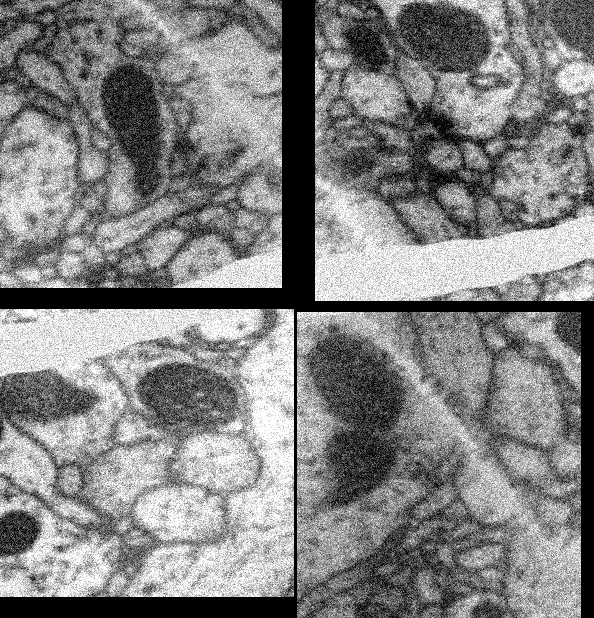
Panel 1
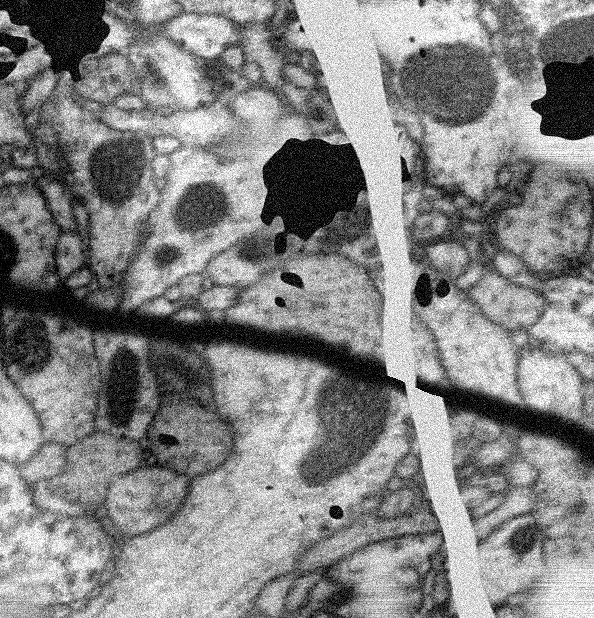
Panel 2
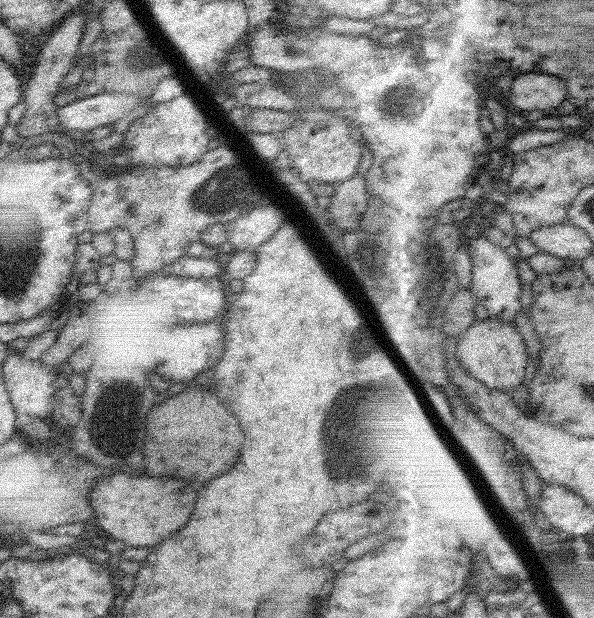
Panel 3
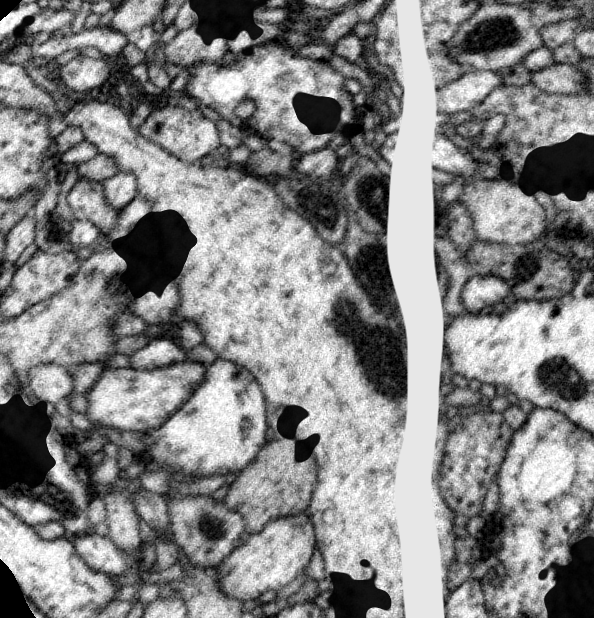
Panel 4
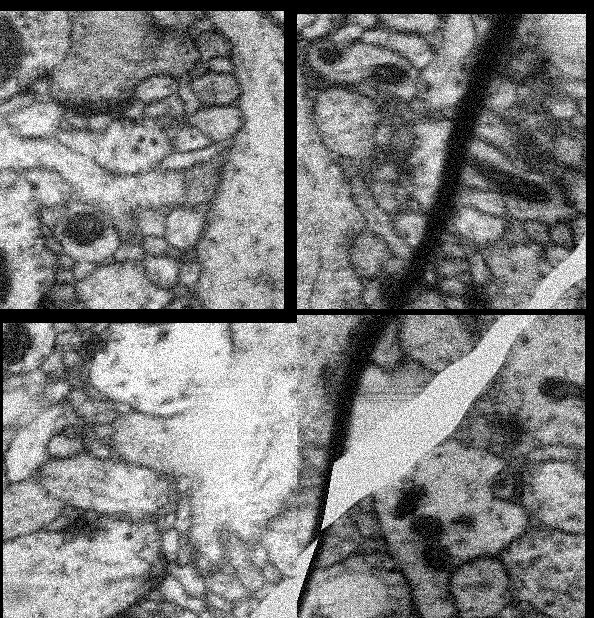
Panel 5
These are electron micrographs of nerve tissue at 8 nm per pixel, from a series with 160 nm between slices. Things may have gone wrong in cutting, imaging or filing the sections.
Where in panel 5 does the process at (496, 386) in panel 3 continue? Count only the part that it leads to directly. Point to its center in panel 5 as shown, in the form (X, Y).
(435, 336)

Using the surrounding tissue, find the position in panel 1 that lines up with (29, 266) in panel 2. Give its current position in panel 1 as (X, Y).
(41, 193)

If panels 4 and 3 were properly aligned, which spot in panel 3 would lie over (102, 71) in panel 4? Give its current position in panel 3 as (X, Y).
(302, 39)

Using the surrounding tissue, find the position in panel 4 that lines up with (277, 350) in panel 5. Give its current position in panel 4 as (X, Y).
(295, 354)

